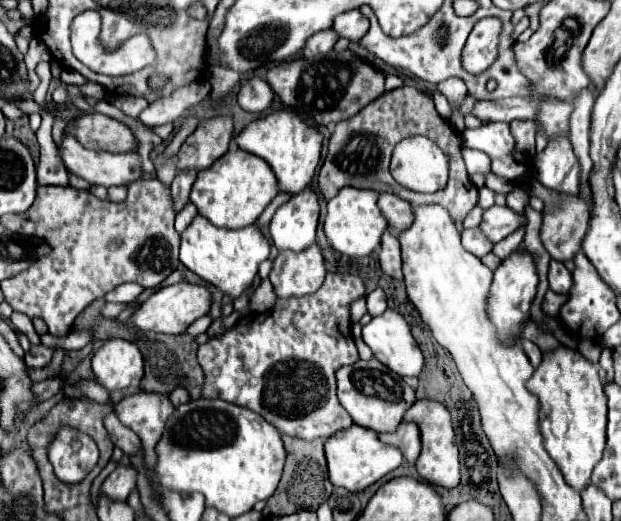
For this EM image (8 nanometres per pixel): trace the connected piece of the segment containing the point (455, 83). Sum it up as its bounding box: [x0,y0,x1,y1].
[439,77,467,103]

